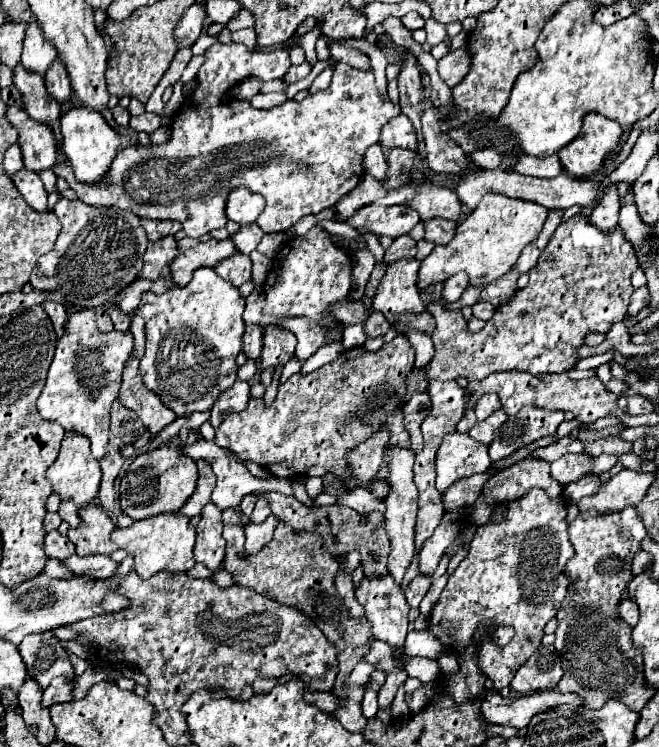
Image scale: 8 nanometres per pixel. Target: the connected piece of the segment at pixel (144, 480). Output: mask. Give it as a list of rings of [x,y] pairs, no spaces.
[[[161,446],[151,452],[139,454],[131,462],[125,476],[121,478],[119,504],[121,510],[133,520],[143,520],[165,512],[179,512],[179,508],[187,502],[187,496],[191,496],[191,492],[195,490],[195,484],[197,484],[195,460],[179,454],[171,446]]]

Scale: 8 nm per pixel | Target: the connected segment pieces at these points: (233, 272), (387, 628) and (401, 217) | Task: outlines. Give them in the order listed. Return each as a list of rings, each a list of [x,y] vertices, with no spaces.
[[[237,252],[237,254],[221,260],[217,264],[215,272],[221,278],[229,280],[235,288],[239,288],[243,282],[247,282],[251,278],[251,258],[245,256],[245,254],[241,254],[241,252]]]
[[[373,576],[373,578],[363,578],[355,586],[355,598],[357,602],[365,608],[365,616],[373,626],[375,638],[381,642],[387,642],[389,646],[403,646],[405,636],[407,636],[407,612],[409,604],[403,596],[403,590],[393,584],[391,576]]]
[[[407,205],[365,206],[349,218],[349,224],[365,228],[377,236],[383,234],[389,238],[399,238],[401,234],[411,232],[419,220],[419,212]]]

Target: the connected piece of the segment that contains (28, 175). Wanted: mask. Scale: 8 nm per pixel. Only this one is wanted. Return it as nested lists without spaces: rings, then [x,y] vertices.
[[[21,170],[17,172],[15,176],[11,176],[15,186],[19,188],[21,196],[27,200],[27,204],[37,210],[37,212],[49,212],[49,206],[47,206],[47,190],[39,178],[37,172],[31,172],[31,170]]]

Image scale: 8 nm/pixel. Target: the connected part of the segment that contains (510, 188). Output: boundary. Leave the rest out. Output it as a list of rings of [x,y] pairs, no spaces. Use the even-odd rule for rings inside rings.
[[[473,164],[473,168],[467,172],[467,176],[459,178],[457,184],[457,196],[459,200],[469,208],[475,210],[475,204],[479,204],[479,200],[485,194],[505,194],[509,198],[519,198],[519,200],[531,200],[537,204],[543,204],[545,208],[571,208],[571,206],[593,206],[595,204],[595,194],[599,192],[599,182],[585,182],[585,180],[573,180],[567,174],[561,174],[557,178],[551,180],[543,180],[543,178],[535,178],[535,176],[523,176],[519,172],[503,172],[503,170],[483,170],[477,168]]]

